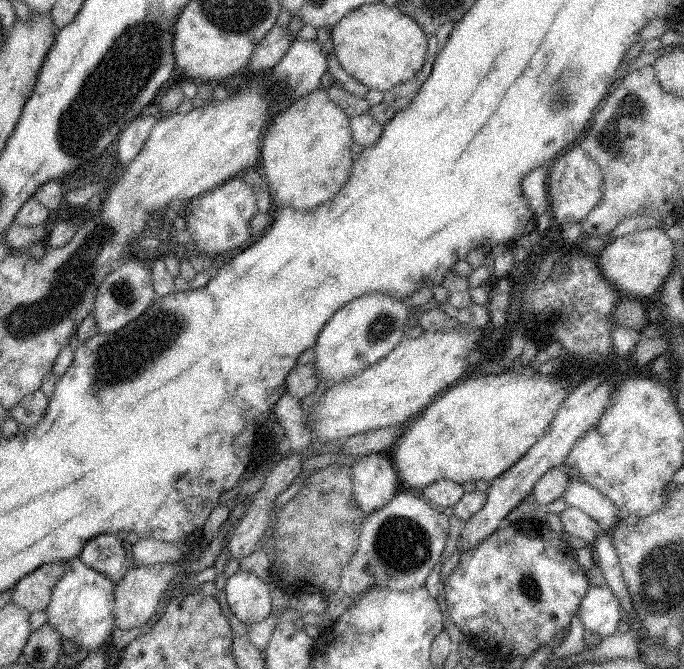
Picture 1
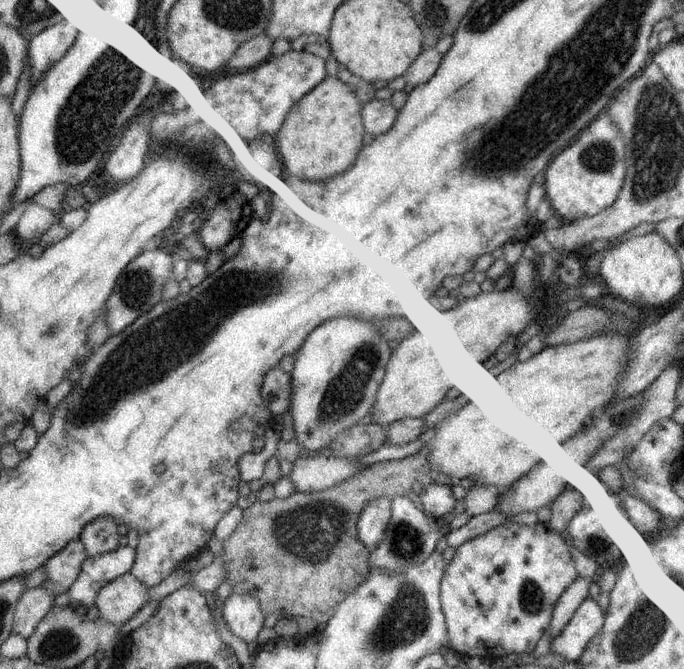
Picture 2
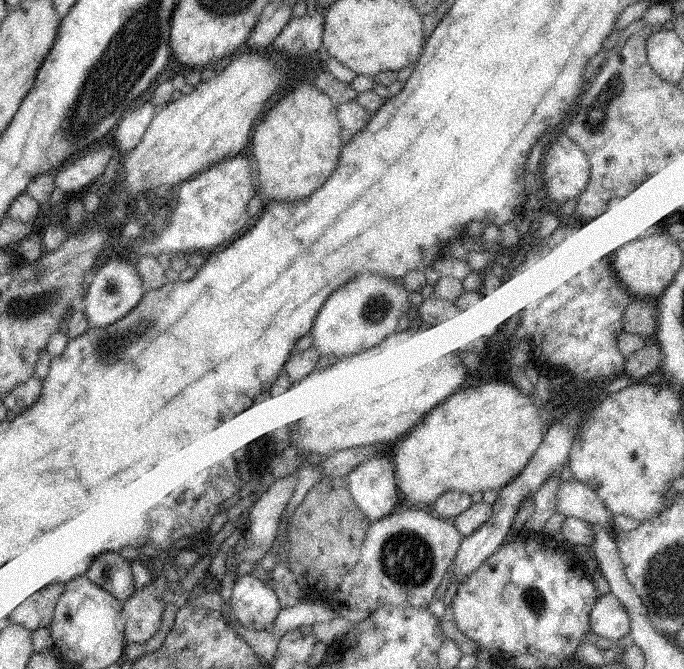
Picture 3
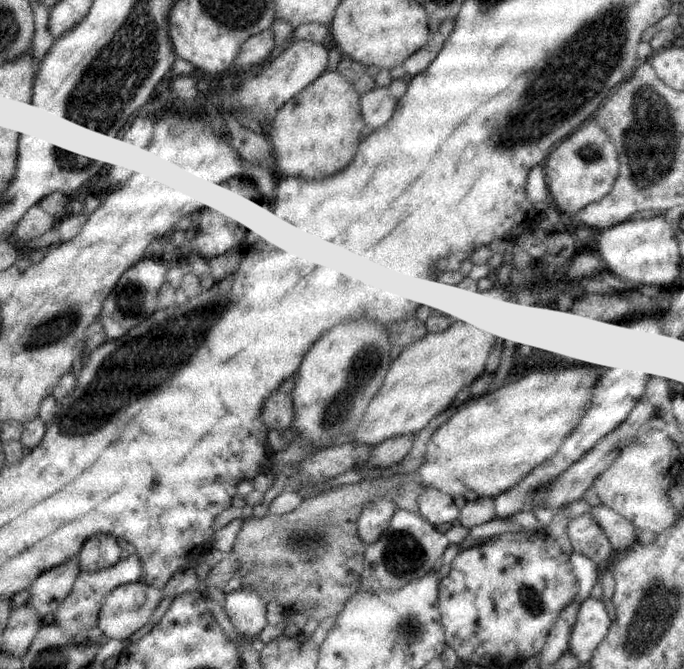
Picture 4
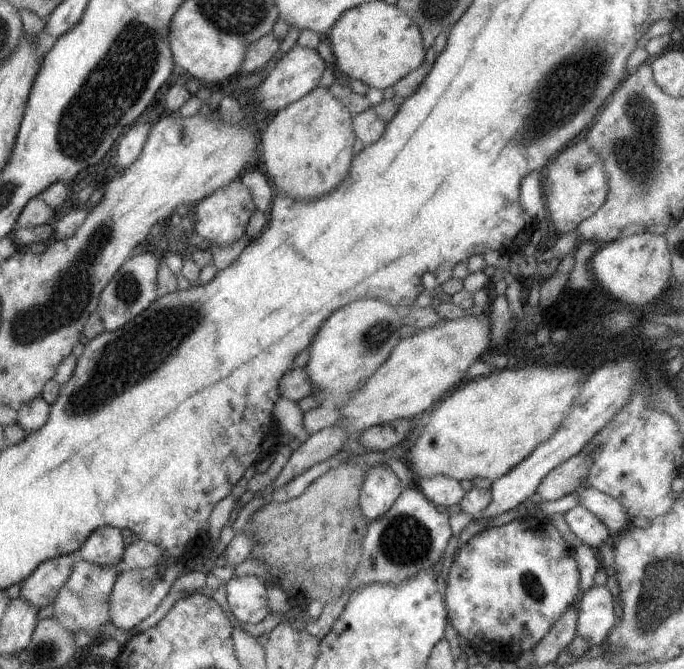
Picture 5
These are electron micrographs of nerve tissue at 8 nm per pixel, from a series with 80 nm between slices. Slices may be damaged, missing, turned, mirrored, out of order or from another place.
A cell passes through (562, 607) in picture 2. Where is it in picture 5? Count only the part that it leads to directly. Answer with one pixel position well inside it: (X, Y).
(563, 630)

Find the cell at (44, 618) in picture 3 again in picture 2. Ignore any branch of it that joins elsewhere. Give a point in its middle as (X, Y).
(61, 568)

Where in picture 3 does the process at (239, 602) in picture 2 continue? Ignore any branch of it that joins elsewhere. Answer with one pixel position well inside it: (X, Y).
(254, 604)

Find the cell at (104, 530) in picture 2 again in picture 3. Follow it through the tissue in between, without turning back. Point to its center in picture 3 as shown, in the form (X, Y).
(111, 571)

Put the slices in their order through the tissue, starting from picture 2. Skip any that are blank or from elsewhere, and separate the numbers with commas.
2, 4, 5, 1, 3

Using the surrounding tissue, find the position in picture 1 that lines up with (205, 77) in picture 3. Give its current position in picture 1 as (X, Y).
(213, 90)

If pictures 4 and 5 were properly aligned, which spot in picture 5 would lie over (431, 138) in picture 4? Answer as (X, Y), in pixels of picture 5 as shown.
(425, 153)

